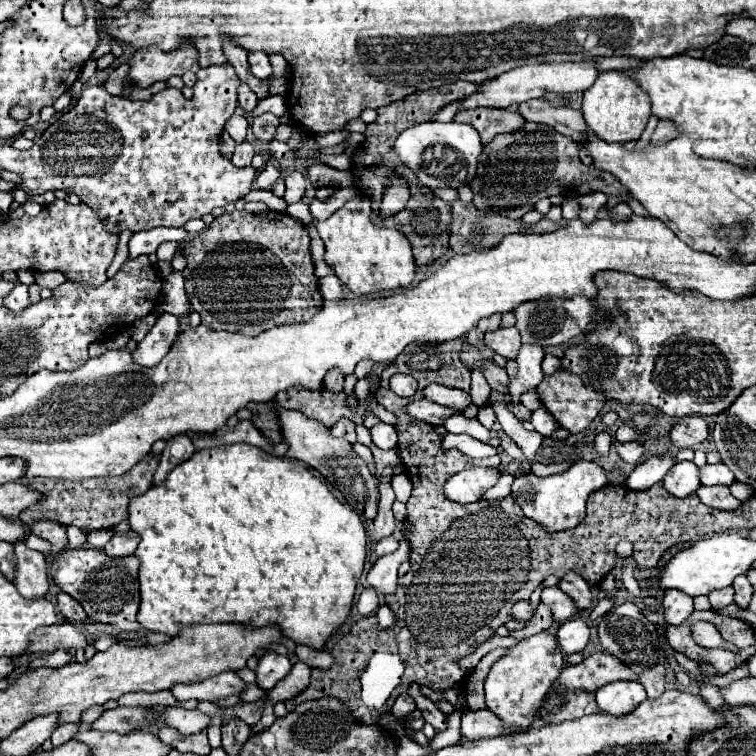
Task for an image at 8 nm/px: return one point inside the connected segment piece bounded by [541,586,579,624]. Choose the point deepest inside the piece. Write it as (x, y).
(563, 608)

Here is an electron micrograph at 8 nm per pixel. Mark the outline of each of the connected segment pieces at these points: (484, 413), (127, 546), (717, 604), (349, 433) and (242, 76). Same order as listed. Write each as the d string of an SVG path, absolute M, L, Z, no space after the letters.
M490 406L485 407L479 409L477 415L478 420L489 430L500 430L501 425L499 424L493 409Z
M129 530L129 532L117 532L117 534L105 544L103 550L105 550L109 556L129 556L129 554L135 552L137 544L139 544L139 538L137 538L137 534L135 534L133 530Z
M721 588L721 590L715 590L709 594L709 602L711 602L711 608L713 610L723 610L725 606L733 604L733 588Z
M341 418L333 428L331 428L331 434L337 436L337 438L345 438L347 442L355 444L357 442L357 434L355 434L355 424L347 418Z
M227 42L223 48L225 48L225 54L227 54L227 58L229 58L229 64L235 68L235 72L237 72L239 80L241 80L241 82L245 82L245 84L249 84L249 88L257 94L257 98L259 98L259 100L267 98L269 94L265 92L265 88L261 88L261 80L259 80L259 78L255 78L255 76L249 72L247 52L245 52L243 48L237 48L237 46L229 44L229 42Z

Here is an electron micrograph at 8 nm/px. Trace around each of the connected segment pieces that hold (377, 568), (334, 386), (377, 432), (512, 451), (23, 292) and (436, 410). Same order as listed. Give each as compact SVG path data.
M401 540L401 546L399 546L397 552L377 558L375 566L367 574L367 584L375 588L381 596L395 592L395 588L397 588L397 568L407 558L409 558L409 544L407 544L407 540Z
M333 368L333 372L327 372L323 384L327 388L331 388L333 392L341 392L343 390L343 380L345 380L345 376L341 372L337 372L337 368Z
M379 422L371 428L371 436L373 436L373 444L381 450L391 450L397 446L397 430L393 424L385 424Z
M499 432L499 436L501 436L501 448L503 448L503 450L505 450L505 452L515 460L521 462L524 470L522 474L530 472L530 464L527 462L525 456L523 456L523 452L521 452L520 448L517 448L517 444L515 444L515 442L505 434L505 432Z
M17 284L15 290L5 298L5 306L13 312L17 312L21 308L27 308L29 304L31 304L31 300L29 300L29 290L27 290L25 284Z
M415 400L415 402L409 404L407 412L409 412L411 418L425 420L425 422L431 422L431 424L439 426L441 420L445 420L445 416L451 416L451 414L457 412L457 410L453 410L453 408L443 408L443 406L435 404L435 402L429 402L429 400Z

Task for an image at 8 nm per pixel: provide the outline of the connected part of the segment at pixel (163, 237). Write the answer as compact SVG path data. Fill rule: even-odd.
M151 228L151 230L137 232L131 236L129 258L137 258L141 254L153 254L161 242L167 242L167 240L183 242L185 236L187 232L183 228Z

